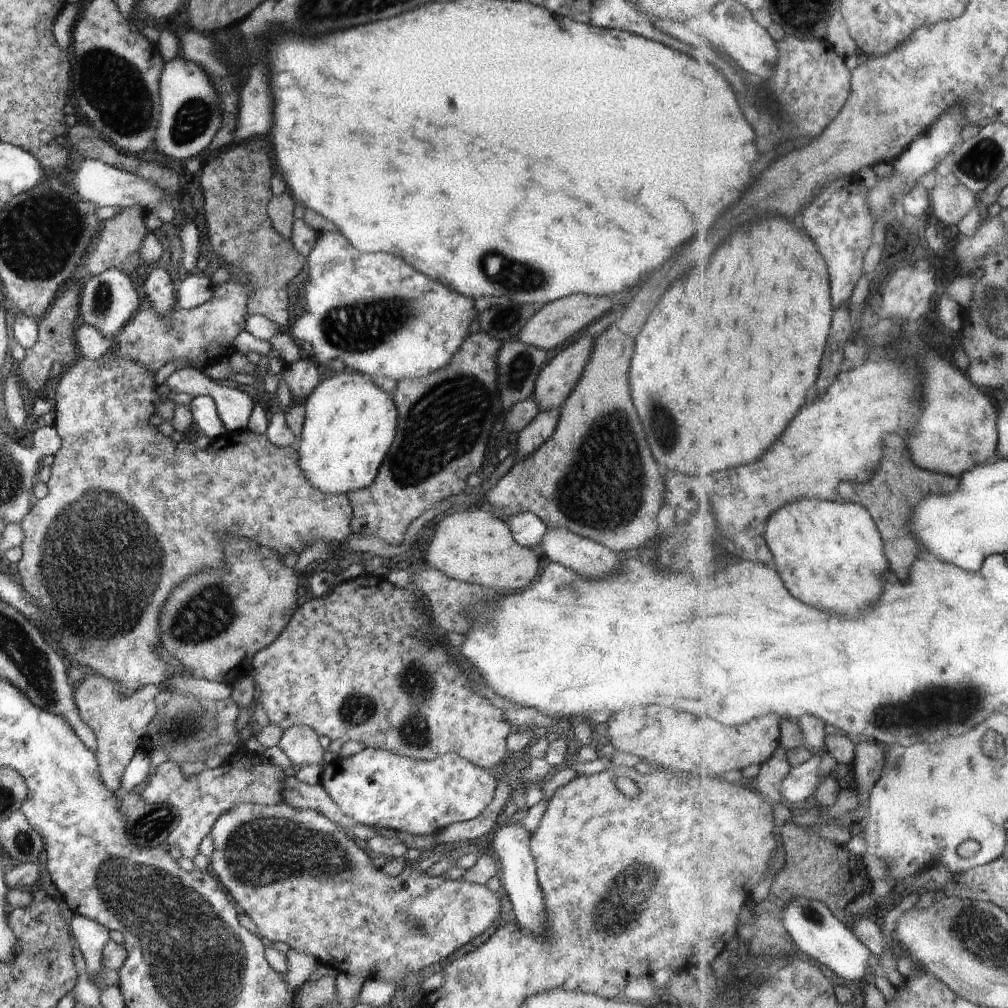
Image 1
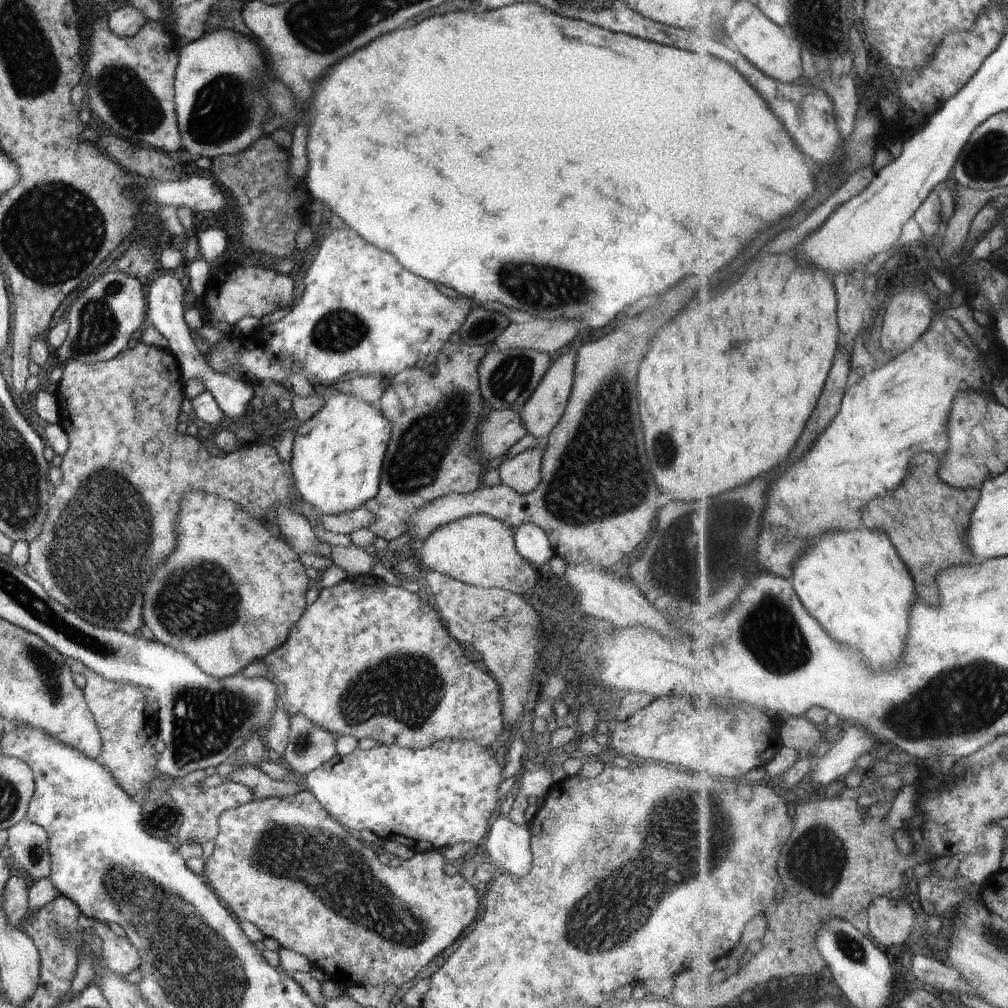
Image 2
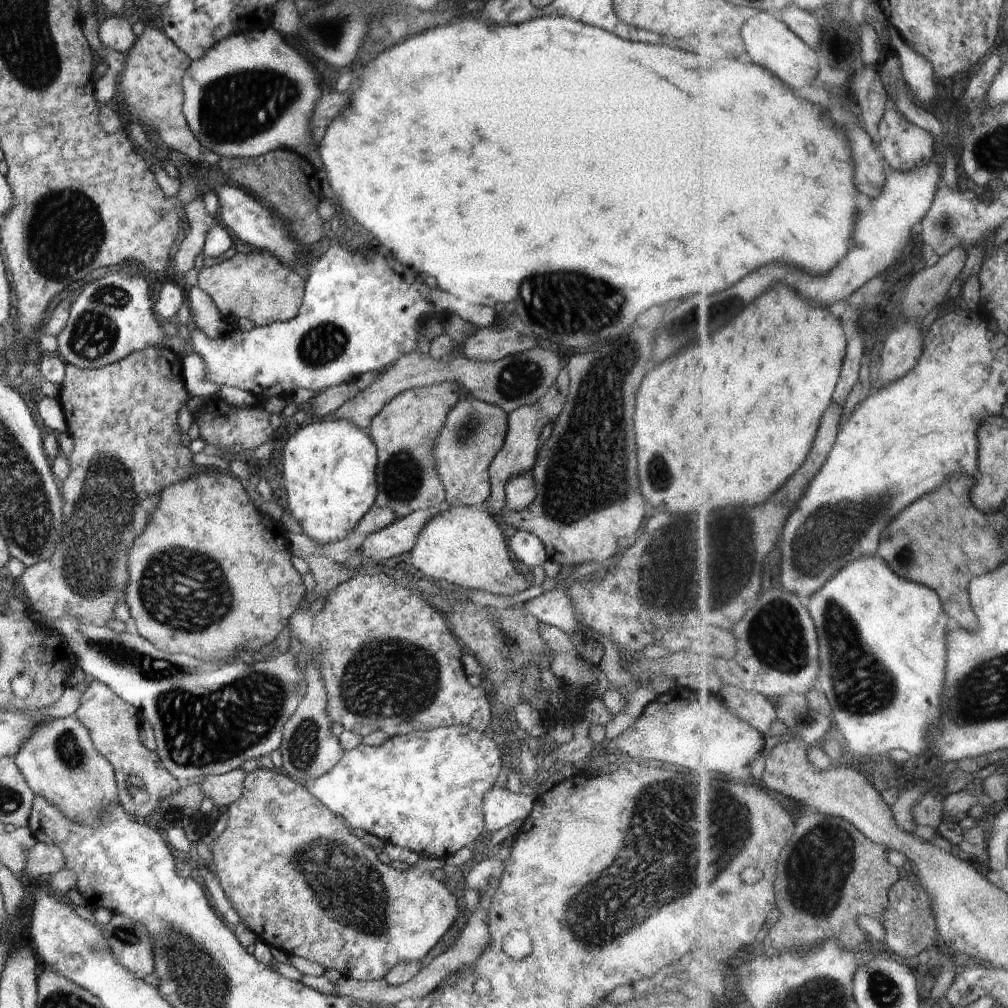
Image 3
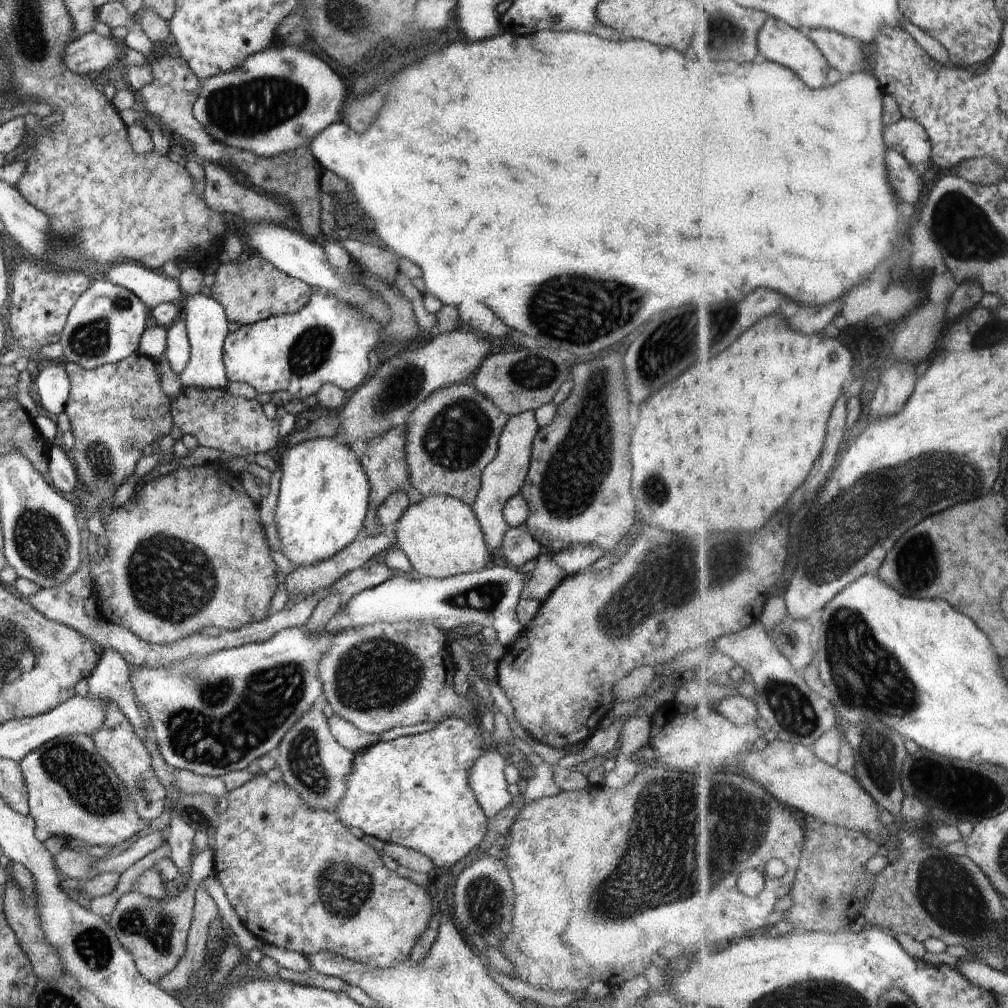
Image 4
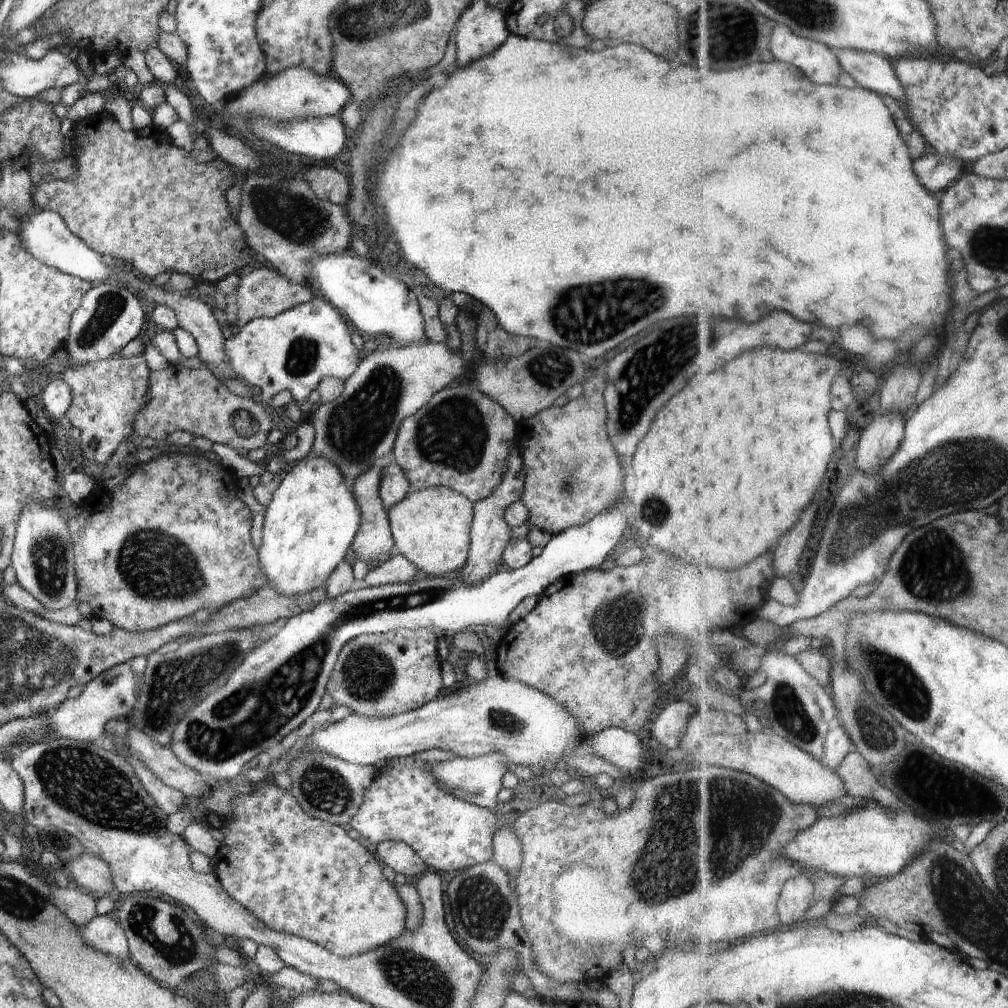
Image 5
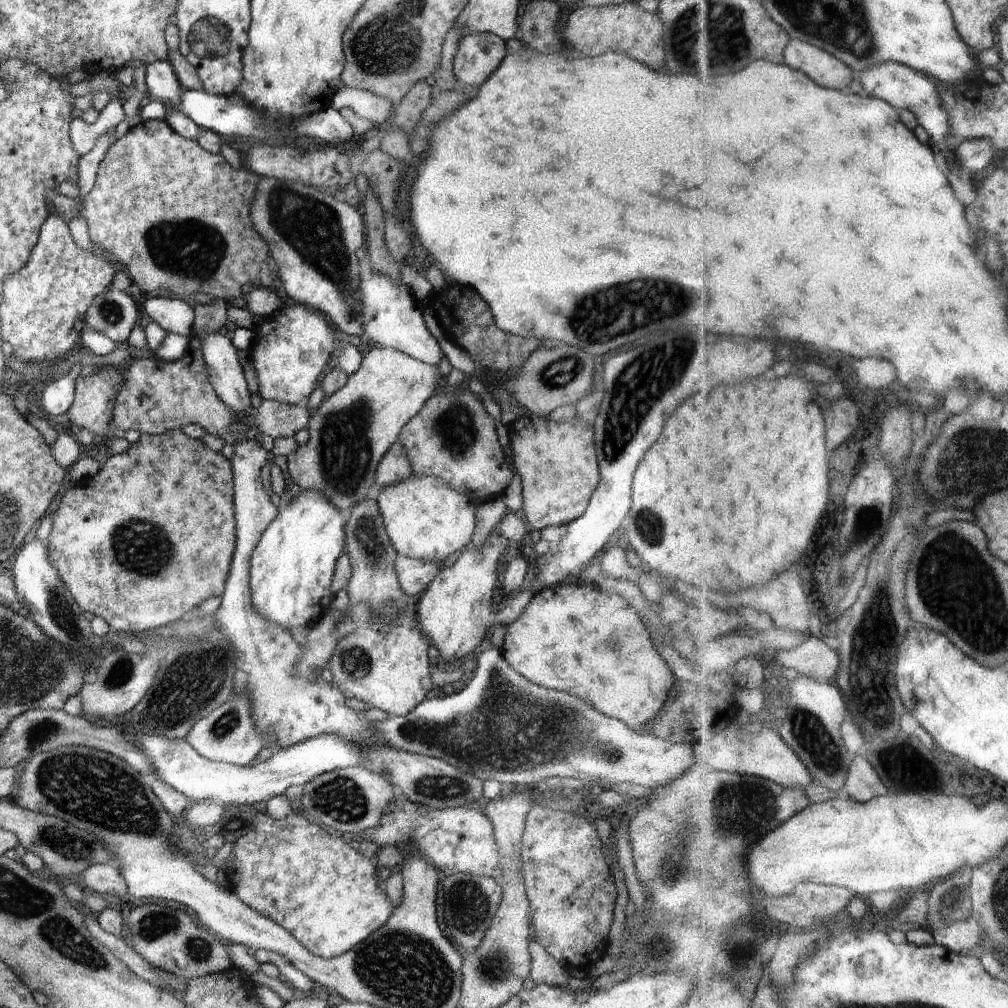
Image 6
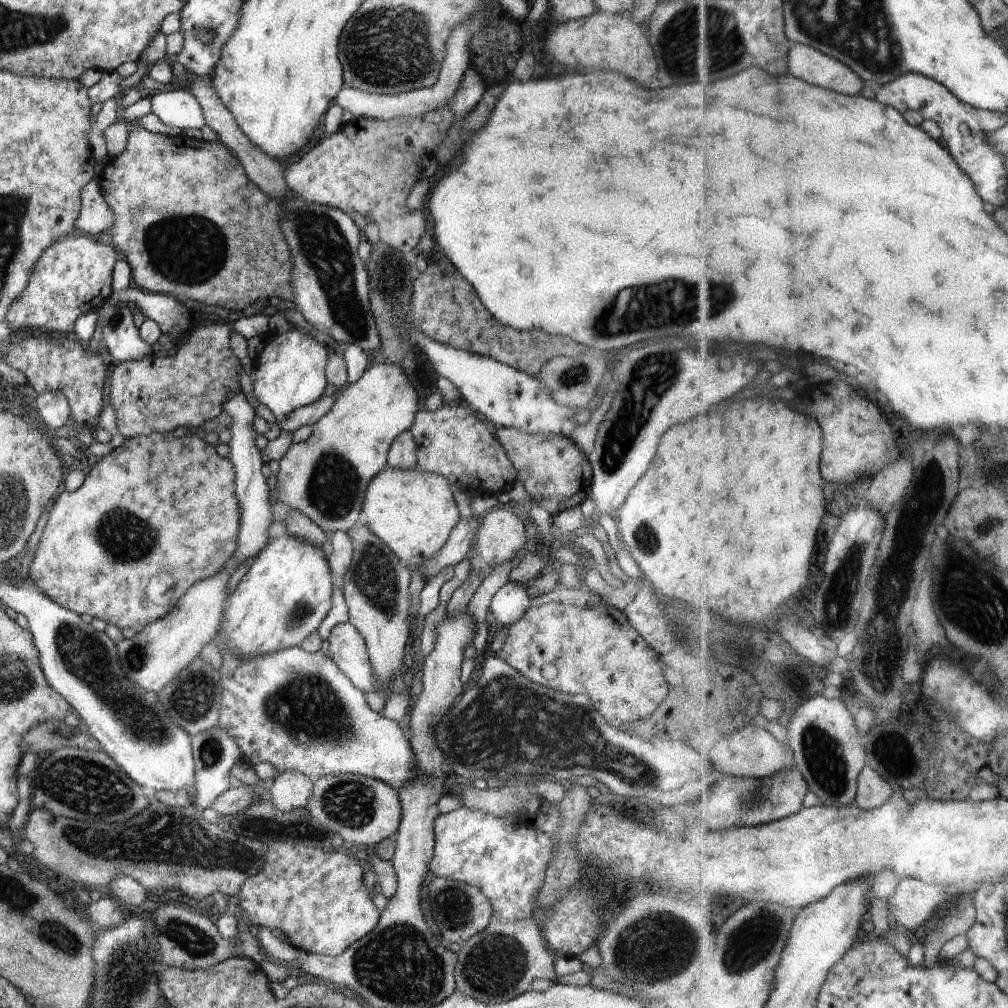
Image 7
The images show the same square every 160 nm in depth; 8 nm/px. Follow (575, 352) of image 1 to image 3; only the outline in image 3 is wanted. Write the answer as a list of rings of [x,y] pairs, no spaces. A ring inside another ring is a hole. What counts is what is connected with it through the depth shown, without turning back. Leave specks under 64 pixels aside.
[[[562,368],[557,376],[556,382],[540,400],[532,406],[523,406],[507,414],[508,428],[501,449],[496,453],[489,466],[489,483],[491,491],[484,505],[486,512],[493,517],[501,516],[505,507],[506,483],[516,475],[532,471],[534,462],[538,458],[540,447],[540,432],[543,424],[548,420],[554,420],[562,412],[569,391],[569,374],[566,368]]]

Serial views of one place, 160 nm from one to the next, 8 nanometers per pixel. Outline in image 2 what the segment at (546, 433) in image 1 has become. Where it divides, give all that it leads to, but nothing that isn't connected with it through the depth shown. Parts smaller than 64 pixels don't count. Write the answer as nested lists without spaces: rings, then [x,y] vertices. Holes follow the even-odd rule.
[[[536,448],[508,458],[500,464],[502,482],[525,495],[538,486],[541,479],[541,458],[544,449]]]

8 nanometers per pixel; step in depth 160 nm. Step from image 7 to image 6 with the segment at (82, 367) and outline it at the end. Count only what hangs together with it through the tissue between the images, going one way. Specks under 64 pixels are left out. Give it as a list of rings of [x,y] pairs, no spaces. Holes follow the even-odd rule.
[[[101,366],[97,374],[78,375],[74,402],[67,412],[73,424],[94,434],[96,442],[108,430],[110,417],[114,416],[117,390],[125,379],[124,374],[115,372],[112,367]]]

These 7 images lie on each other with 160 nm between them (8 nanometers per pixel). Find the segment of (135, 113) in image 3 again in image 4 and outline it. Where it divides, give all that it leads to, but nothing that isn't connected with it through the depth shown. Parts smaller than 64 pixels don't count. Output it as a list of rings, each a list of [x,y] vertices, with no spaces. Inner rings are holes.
[[[162,47],[157,48],[157,55],[152,61],[148,61],[154,81],[142,87],[142,98],[146,101],[149,115],[162,124],[169,134],[174,134],[190,144],[194,144],[194,157],[202,161],[219,162],[223,156],[224,143],[213,139],[204,127],[194,118],[193,106],[201,91],[200,81],[190,70],[188,63],[182,57],[170,58],[162,51]]]

